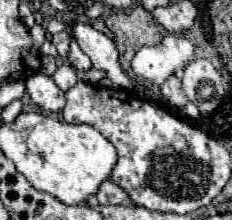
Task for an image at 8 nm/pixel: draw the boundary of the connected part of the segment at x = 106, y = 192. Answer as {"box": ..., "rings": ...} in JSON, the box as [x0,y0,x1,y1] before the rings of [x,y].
{"box":[94,180,128,204],"rings":[[[104,180],[94,198],[98,200],[98,204],[122,204],[124,200],[128,200],[128,194],[112,180]]]}

